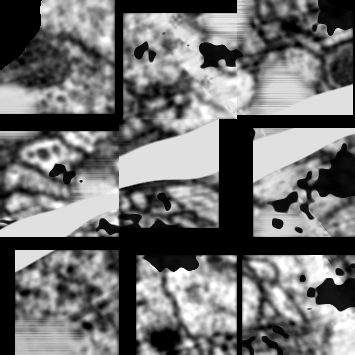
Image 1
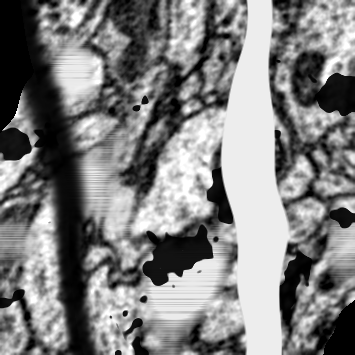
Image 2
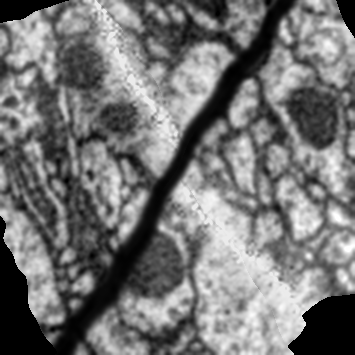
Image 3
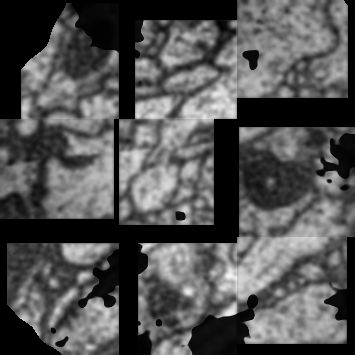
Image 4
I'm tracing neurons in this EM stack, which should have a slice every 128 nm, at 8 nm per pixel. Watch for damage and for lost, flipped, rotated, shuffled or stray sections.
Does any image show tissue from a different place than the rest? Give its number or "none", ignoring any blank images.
none

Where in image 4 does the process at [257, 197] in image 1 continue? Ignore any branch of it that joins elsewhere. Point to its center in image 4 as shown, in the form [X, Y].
[91, 178]

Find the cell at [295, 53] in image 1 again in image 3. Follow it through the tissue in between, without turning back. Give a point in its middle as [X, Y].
[304, 219]

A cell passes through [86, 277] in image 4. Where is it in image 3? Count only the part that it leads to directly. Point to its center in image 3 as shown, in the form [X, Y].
[156, 51]

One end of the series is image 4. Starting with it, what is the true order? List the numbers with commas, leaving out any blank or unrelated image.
4, 3, 2, 1

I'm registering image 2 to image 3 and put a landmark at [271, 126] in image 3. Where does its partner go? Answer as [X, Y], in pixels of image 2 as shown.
[306, 244]

